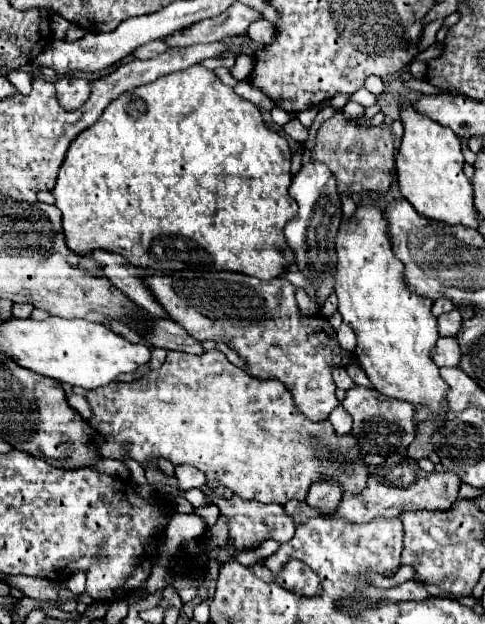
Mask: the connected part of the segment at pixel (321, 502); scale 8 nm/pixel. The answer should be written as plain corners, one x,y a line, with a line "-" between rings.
318,481
314,483
314,487
310,489
306,503
316,509
322,517
334,515
338,505
342,501
342,489
336,483
328,483
328,481

